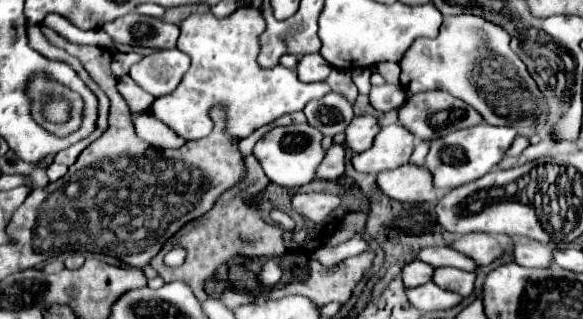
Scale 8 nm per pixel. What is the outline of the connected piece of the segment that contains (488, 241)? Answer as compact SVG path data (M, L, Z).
M467 233L457 237L451 243L451 249L461 251L469 259L473 259L477 265L489 265L503 253L503 241L489 233Z

